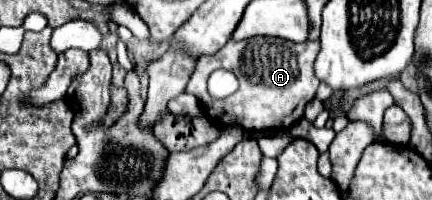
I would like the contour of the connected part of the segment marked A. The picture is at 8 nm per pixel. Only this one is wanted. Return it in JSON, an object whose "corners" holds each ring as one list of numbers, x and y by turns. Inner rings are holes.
{"corners":[[261,36,247,40,229,40,217,54,199,58,195,72,187,84,187,92,197,96,197,100,205,108,205,114,219,126,241,122,245,130,285,130,303,118,305,106,317,96,319,82,313,74,317,50,319,42,271,42,271,38],[219,68,231,70,239,78,239,90,223,100,211,98,211,94,207,92,207,78,213,70],[211,108,213,112,223,112,223,116,211,114]]}

